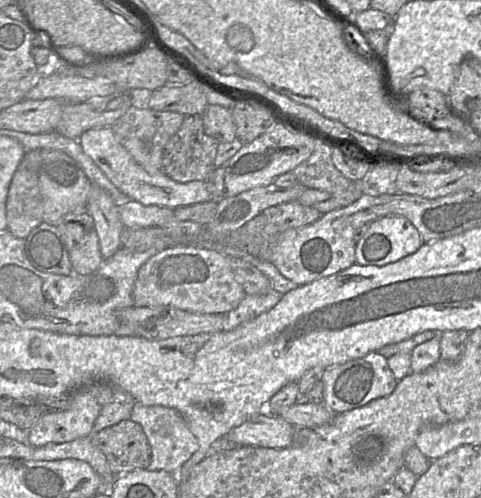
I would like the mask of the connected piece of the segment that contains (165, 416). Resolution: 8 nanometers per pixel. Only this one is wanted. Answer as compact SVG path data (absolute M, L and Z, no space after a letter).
M135 401L130 420L138 423L150 444L152 457L147 470L178 474L182 465L198 450L199 443L184 418L174 409L163 406L144 406Z

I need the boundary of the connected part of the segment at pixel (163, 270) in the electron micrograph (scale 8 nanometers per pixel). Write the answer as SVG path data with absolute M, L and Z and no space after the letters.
M179 245L155 253L138 270L133 288L134 307L172 307L196 314L226 314L234 310L245 295L235 280L228 257L197 245Z

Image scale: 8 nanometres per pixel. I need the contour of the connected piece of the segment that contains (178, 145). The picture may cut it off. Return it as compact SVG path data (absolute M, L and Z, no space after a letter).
M201 115L186 116L179 130L168 140L162 155L162 171L173 181L206 181L214 169L219 142L204 132Z

